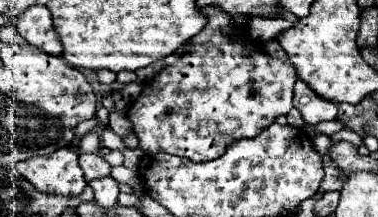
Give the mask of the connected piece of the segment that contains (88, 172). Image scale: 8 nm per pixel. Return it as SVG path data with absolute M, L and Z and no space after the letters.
M84 153L84 155L80 155L80 167L82 167L84 177L86 177L88 183L90 183L92 179L106 177L106 175L110 175L110 171L112 171L112 167L108 165L108 161L102 159L102 157L98 157L96 153Z

